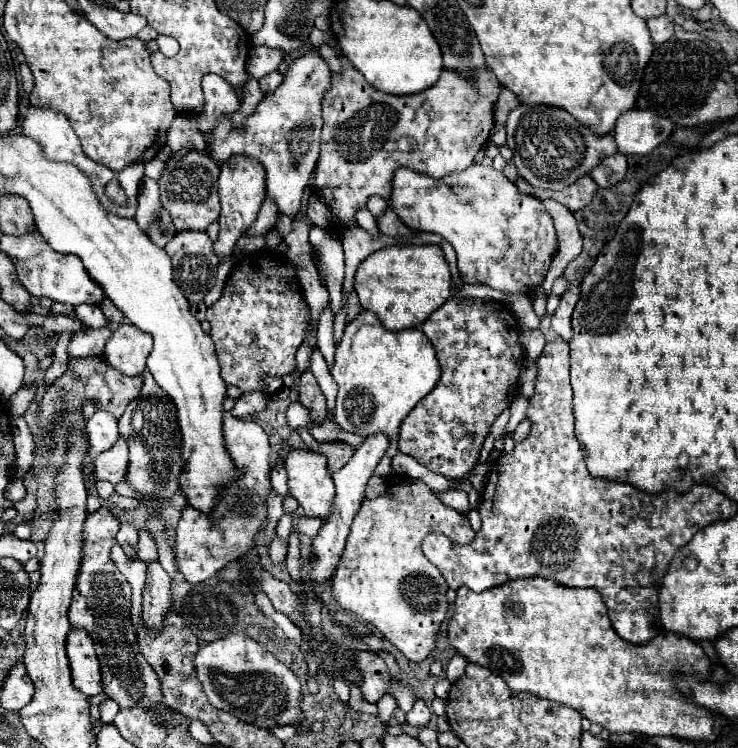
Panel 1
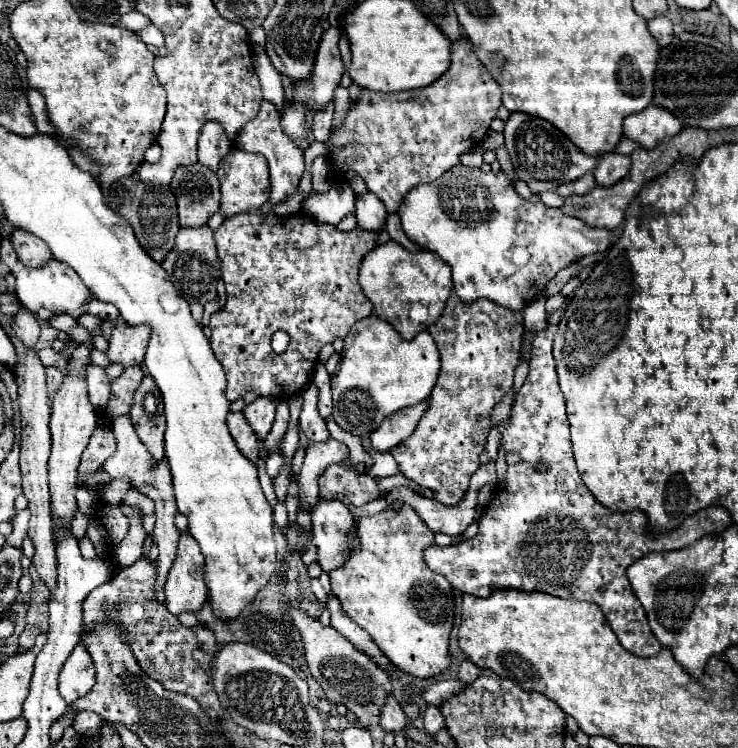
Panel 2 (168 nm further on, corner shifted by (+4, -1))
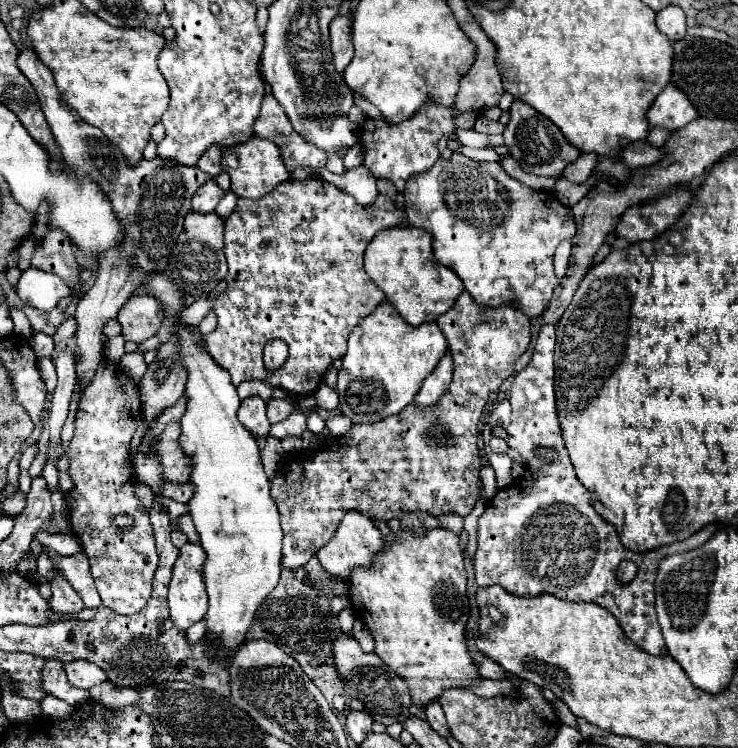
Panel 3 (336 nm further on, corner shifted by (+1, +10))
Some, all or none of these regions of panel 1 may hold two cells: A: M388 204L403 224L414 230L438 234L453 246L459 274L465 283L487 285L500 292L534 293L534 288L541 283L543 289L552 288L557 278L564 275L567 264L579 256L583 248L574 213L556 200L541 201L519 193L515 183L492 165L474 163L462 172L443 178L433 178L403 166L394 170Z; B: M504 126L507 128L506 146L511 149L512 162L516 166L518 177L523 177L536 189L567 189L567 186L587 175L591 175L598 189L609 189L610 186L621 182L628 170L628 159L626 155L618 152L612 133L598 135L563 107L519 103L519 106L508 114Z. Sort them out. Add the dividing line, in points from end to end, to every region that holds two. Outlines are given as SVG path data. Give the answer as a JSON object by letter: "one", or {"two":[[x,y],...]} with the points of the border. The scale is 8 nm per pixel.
{"A":{"two":[[543,201],[542,204],[553,223],[557,251],[551,259],[542,282]]},"B":{"two":[[617,152],[607,155],[590,174]]}}

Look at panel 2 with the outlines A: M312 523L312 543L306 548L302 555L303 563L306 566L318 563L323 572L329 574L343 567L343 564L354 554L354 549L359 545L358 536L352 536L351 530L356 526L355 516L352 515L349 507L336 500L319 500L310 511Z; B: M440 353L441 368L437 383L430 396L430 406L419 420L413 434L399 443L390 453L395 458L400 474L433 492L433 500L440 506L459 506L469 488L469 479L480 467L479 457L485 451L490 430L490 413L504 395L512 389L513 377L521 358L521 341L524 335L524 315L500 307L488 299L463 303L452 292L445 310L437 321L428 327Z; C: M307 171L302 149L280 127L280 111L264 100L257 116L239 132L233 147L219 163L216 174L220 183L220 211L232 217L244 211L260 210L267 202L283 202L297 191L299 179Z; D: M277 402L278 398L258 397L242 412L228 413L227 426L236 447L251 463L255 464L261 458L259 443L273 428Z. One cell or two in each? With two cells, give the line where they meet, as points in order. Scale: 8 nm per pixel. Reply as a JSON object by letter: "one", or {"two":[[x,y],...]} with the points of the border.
{"A":"one","B":"one","C":{"two":[[233,147],[260,153],[266,159],[270,180],[269,201]]},"D":{"two":[[242,411],[250,426],[259,441]]}}

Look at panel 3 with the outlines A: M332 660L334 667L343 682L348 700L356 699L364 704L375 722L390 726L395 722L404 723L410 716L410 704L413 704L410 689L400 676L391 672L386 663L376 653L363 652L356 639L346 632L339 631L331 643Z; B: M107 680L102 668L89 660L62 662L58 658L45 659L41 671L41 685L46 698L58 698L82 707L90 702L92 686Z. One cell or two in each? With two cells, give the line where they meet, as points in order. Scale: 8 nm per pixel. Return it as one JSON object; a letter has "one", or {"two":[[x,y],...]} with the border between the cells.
{"A":"one","B":{"two":[[64,662],[63,670],[67,680],[75,687],[88,689]]}}

